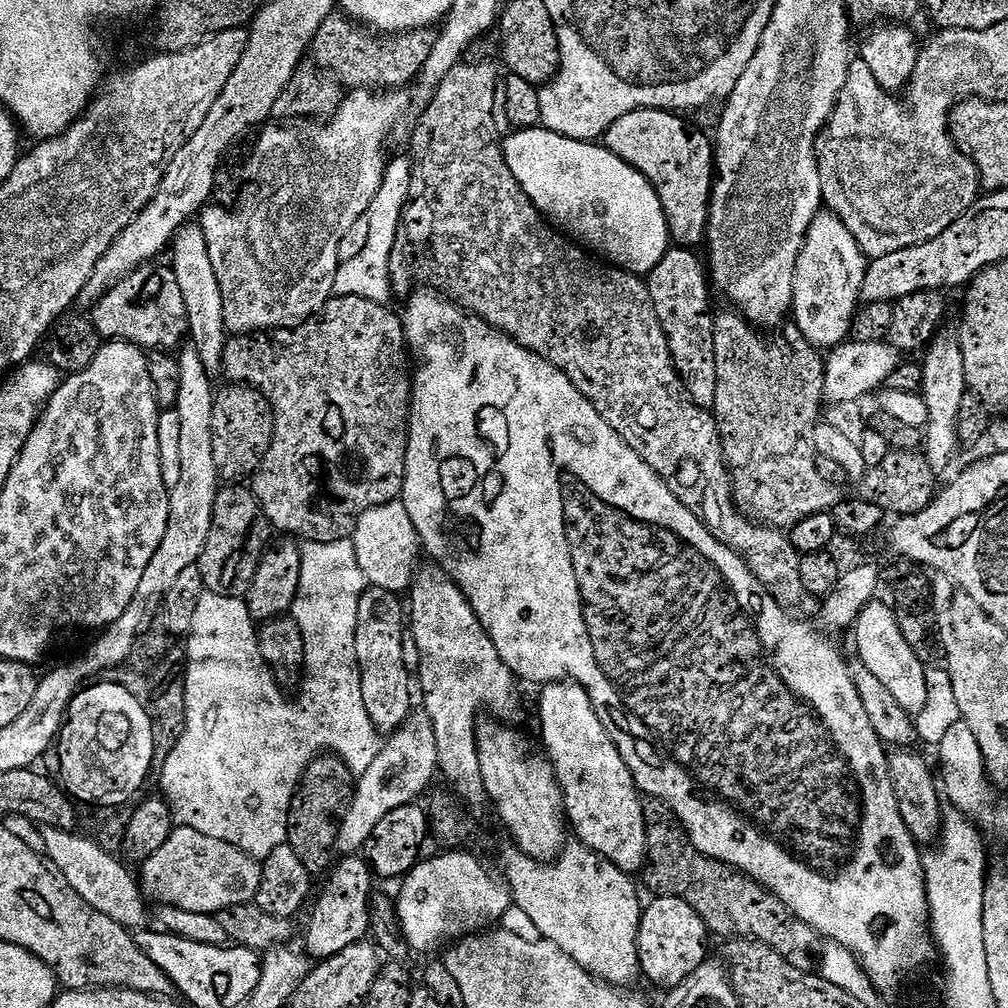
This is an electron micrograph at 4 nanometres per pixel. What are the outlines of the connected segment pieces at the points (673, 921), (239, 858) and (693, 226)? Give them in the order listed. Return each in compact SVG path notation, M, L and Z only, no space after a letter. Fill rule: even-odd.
M661 896L653 901L642 912L639 971L648 975L650 983L669 990L690 978L704 964L704 939L709 939L710 933L704 926L704 919L682 898Z
M176 826L162 848L142 864L146 875L152 876L156 872L156 884L168 892L170 907L197 912L200 916L207 912L217 914L227 907L255 901L256 892L260 889L261 869L261 865L241 848L183 826Z
M636 108L605 130L602 144L648 179L662 202L669 222L682 219L684 234L689 241L686 242L703 245L708 234L714 181L714 140L704 133L707 131L703 127L693 124L687 124L680 114L672 110Z

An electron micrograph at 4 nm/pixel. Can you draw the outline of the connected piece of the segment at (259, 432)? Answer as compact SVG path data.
M228 384L217 393L212 410L214 456L219 475L227 481L238 482L259 471L263 456L272 444L275 432L275 409L269 397L260 389L245 384Z

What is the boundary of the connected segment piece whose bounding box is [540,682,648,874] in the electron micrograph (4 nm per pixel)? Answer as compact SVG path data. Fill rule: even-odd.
M553 682L543 685L540 696L540 732L544 735L544 746L548 750L547 757L555 767L556 774L560 781L560 789L563 795L563 805L566 807L566 818L570 823L571 831L576 831L575 839L579 843L584 844L590 850L594 850L600 856L605 856L610 863L618 866L624 872L629 874L640 874L645 871L646 861L648 858L648 835L646 834L646 822L644 821L644 806L642 803L641 793L636 786L636 778L632 775L632 771L626 766L621 767L620 772L620 796L612 796L616 792L616 776L612 772L608 772L608 768L604 765L604 740L606 744L606 729L604 723L600 721L600 716L597 714L596 709L592 706L592 699L588 691L582 685L575 682Z

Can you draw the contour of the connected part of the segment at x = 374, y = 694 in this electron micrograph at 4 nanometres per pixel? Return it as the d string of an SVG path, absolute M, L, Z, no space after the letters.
M369 587L360 597L359 604L354 609L354 621L357 624L357 660L358 671L361 674L362 690L366 702L366 710L381 733L391 734L401 728L413 715L412 684L414 688L414 672L408 669L408 652L404 649L406 640L406 604L395 592L387 592L382 588Z

